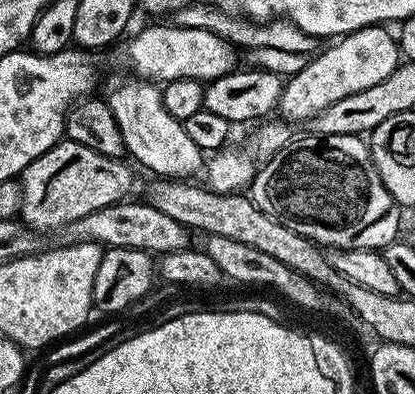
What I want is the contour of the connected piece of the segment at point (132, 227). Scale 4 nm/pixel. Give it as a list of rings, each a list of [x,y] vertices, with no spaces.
[[[134,198],[112,206],[104,206],[104,210],[96,210],[92,214],[72,222],[64,229],[64,236],[67,241],[79,244],[92,242],[106,248],[135,248],[151,254],[175,252],[191,243],[191,233],[180,222],[168,218],[168,214],[164,214],[164,210],[156,210],[156,206],[152,206],[148,202],[137,204]]]

